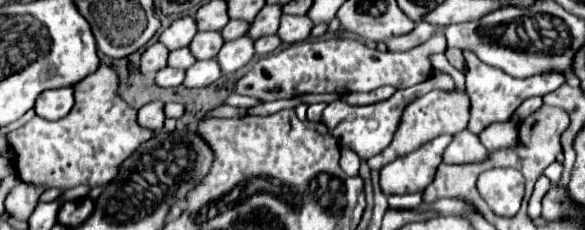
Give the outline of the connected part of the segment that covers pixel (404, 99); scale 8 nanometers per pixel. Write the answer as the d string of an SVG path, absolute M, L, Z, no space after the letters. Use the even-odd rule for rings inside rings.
M434 75L434 77L426 79L424 83L418 83L418 85L410 87L410 89L398 89L386 101L380 101L380 103L374 103L374 105L366 105L366 107L354 107L354 105L348 105L342 99L336 99L336 101L326 105L322 121L342 145L350 145L358 153L360 159L370 159L370 157L378 155L380 151L384 151L392 143L392 137L394 137L394 133L398 129L398 123L400 123L400 117L402 117L402 109L410 101L426 95L432 89L446 89L446 91L450 91L450 89L454 89L454 81L452 81L452 77L446 77L446 75Z

